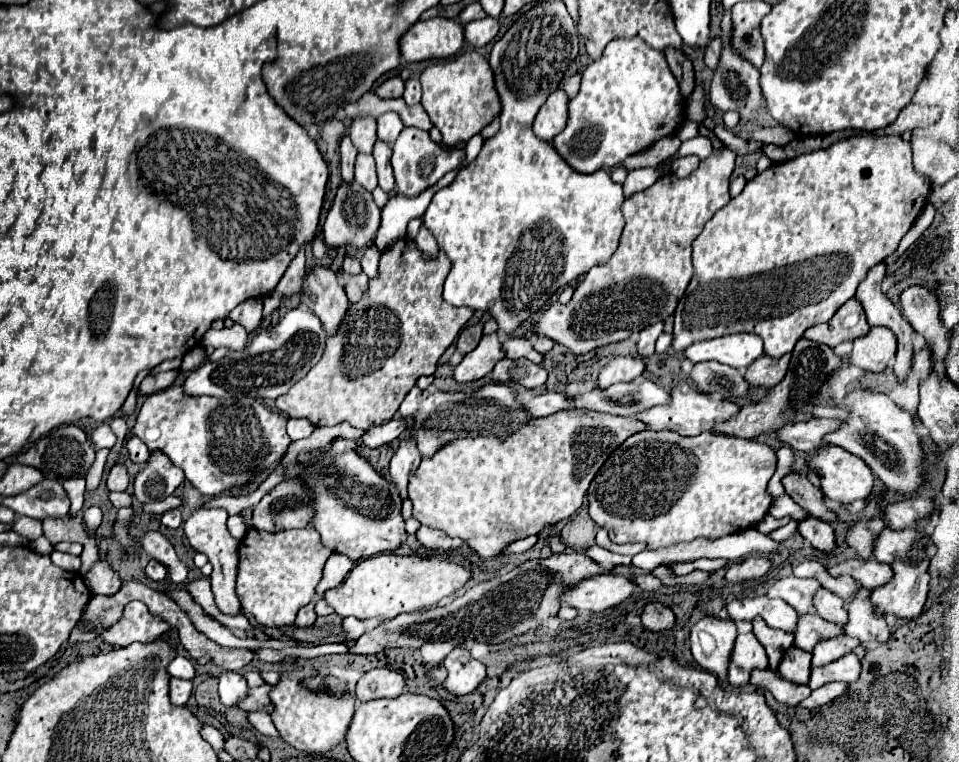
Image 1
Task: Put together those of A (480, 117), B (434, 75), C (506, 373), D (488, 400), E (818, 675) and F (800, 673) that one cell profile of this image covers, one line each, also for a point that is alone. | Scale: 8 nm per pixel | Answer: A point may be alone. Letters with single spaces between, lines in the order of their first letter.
A B
C
D
E
F

